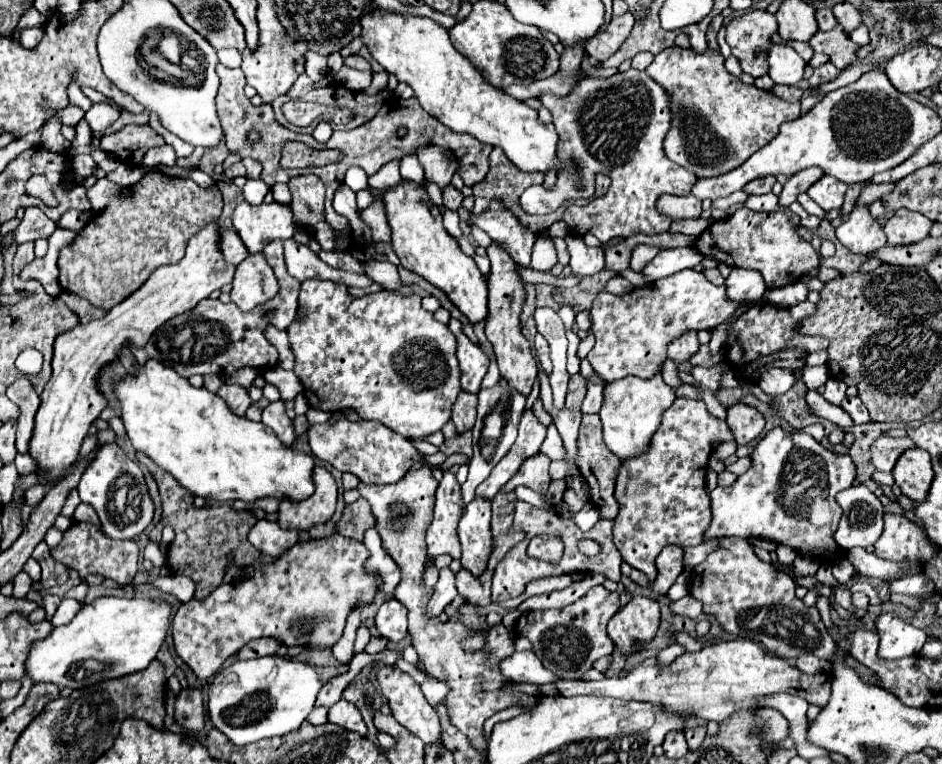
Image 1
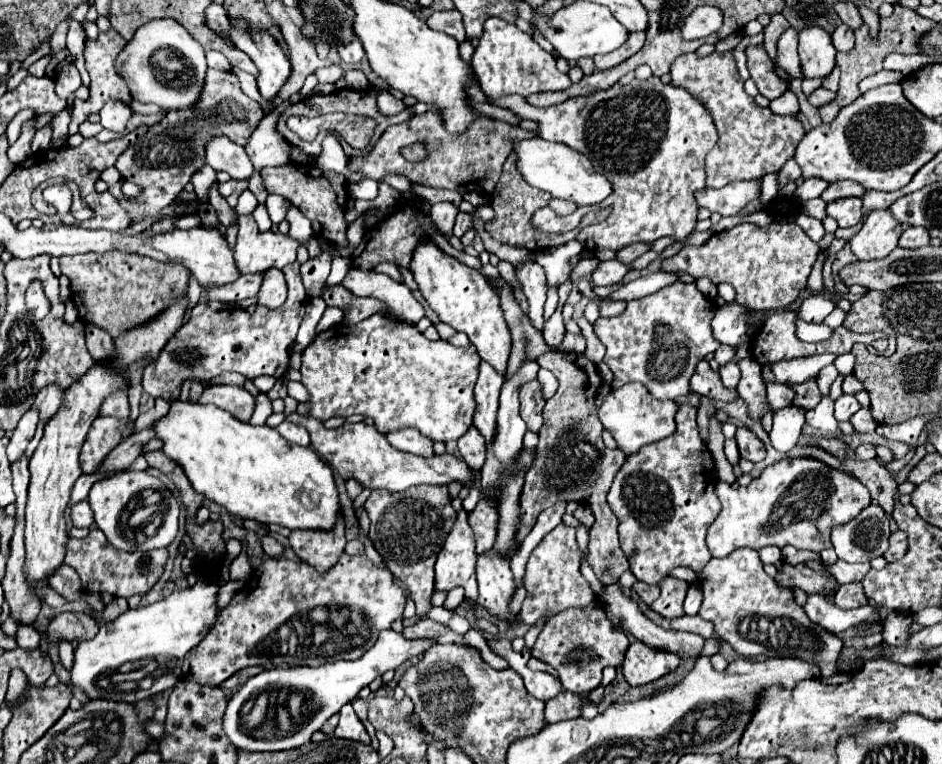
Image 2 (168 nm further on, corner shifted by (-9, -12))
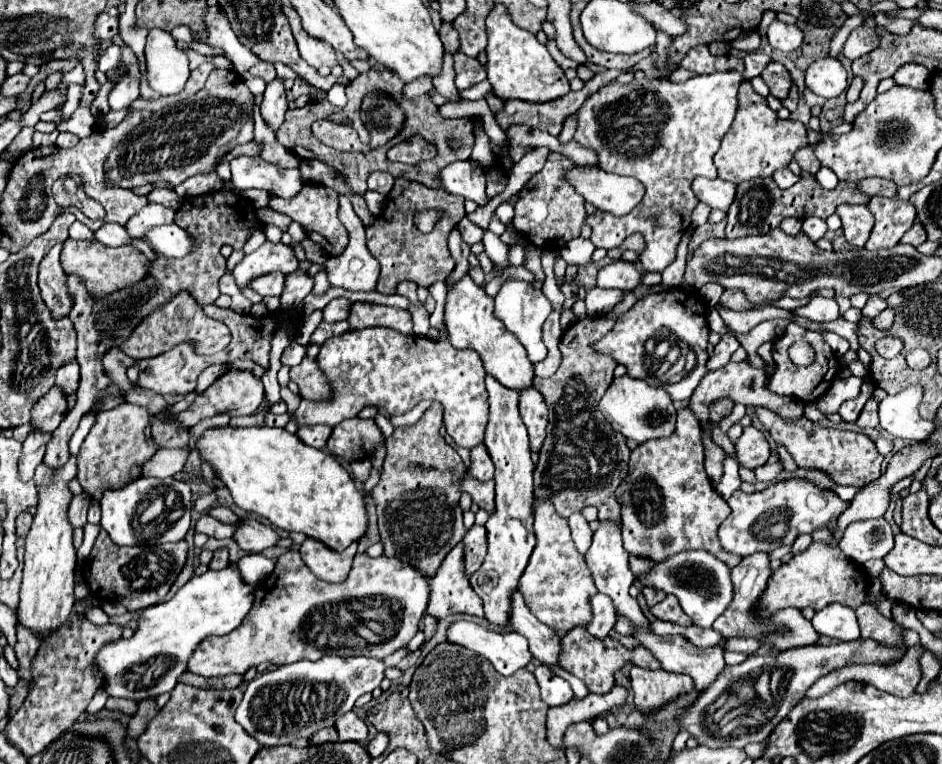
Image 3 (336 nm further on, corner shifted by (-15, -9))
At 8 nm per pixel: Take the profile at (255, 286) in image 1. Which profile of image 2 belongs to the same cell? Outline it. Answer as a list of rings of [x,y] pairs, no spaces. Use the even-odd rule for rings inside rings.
[[[270,269],[262,273],[262,285],[256,295],[258,305],[264,305],[268,309],[278,309],[286,301],[286,281],[280,269]]]

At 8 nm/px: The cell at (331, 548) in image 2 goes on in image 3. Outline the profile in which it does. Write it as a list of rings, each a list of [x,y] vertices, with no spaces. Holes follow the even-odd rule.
[[[306,538],[306,542],[300,546],[300,556],[302,556],[304,564],[320,580],[344,582],[352,568],[352,560],[356,556],[356,544],[348,546],[344,552],[332,552],[318,540]]]

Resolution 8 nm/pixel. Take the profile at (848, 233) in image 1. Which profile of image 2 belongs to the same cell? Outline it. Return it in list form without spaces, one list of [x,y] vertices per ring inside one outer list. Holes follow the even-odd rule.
[[[888,209],[872,211],[866,217],[864,227],[848,243],[860,261],[882,259],[896,249],[900,233],[902,225],[890,215]]]

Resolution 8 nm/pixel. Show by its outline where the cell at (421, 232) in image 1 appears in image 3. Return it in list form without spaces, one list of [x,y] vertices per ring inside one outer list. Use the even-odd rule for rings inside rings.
[[[466,276],[464,280],[460,280],[460,284],[454,284],[448,290],[446,312],[444,312],[444,320],[448,326],[448,340],[458,350],[470,348],[470,350],[478,352],[478,356],[484,362],[486,374],[496,378],[502,386],[512,388],[516,392],[528,390],[528,388],[532,388],[534,366],[528,360],[524,346],[516,340],[516,336],[512,336],[504,328],[504,324],[500,324],[500,320],[494,318],[492,312],[494,312],[494,298],[486,296],[484,288],[476,286],[474,280],[470,276]]]

